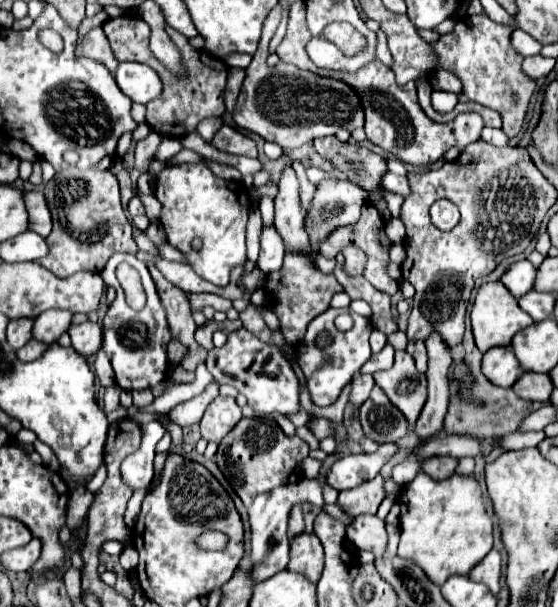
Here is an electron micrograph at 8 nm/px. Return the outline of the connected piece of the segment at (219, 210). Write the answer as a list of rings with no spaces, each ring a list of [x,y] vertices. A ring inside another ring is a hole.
[[[183,163],[173,165],[167,171],[167,181],[163,185],[163,195],[159,191],[161,181],[157,181],[157,197],[163,205],[161,225],[165,227],[169,243],[183,251],[193,267],[193,271],[211,281],[213,285],[225,287],[229,283],[229,273],[233,267],[247,261],[245,229],[251,211],[249,191],[243,183],[229,183],[215,177],[203,163]],[[201,239],[201,251],[191,249],[191,241]]]

